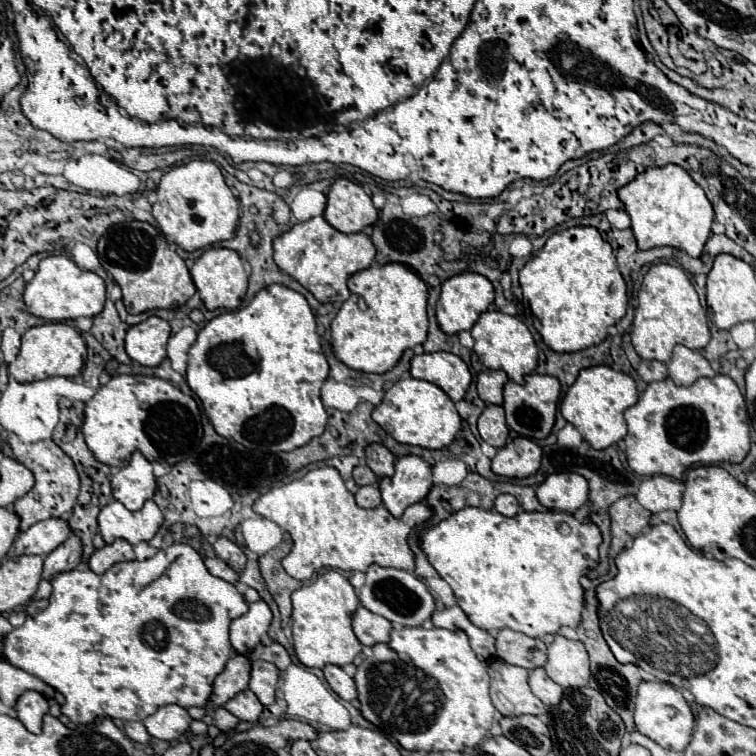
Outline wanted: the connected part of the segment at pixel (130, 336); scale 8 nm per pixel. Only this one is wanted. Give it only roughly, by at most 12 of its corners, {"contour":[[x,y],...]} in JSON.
{"contour":[[161,317],[129,327],[127,355],[147,367],[165,359],[171,327]]}

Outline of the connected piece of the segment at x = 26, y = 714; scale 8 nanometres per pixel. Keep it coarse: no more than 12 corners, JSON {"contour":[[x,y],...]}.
{"contour":[[35,691],[15,703],[17,719],[31,733],[41,731],[49,709]]}

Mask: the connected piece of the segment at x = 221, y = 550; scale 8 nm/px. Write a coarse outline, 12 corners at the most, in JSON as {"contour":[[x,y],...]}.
{"contour":[[227,537],[213,543],[215,555],[233,569],[243,571],[247,557]]}

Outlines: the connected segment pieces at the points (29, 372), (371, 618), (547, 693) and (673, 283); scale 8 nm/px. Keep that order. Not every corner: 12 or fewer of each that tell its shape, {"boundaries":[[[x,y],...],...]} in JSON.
{"boundaries":[[[63,322],[27,329],[9,363],[17,381],[75,377],[87,357]],[[359,607],[353,631],[363,645],[389,641],[391,621]],[[543,667],[529,671],[529,687],[547,707],[561,701],[563,687]],[[681,267],[643,277],[630,336],[641,359],[703,349],[707,313]]]}

